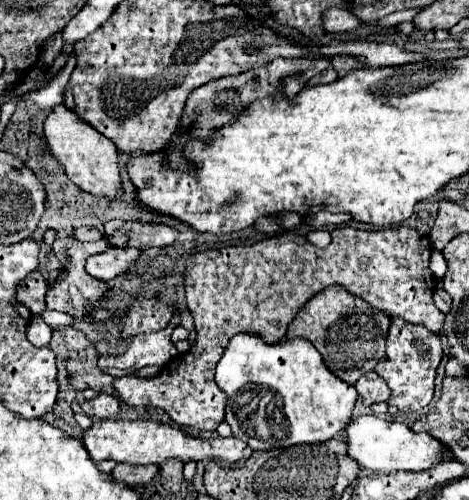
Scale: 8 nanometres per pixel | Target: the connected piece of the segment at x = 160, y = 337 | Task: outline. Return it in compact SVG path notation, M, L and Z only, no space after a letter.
M174 317L170 321L170 325L162 331L138 335L130 343L130 347L124 355L100 355L98 369L104 371L110 367L118 367L118 369L128 369L128 371L138 371L146 365L166 367L168 361L178 357L178 351L170 341L170 333L176 325L178 325L178 317Z

